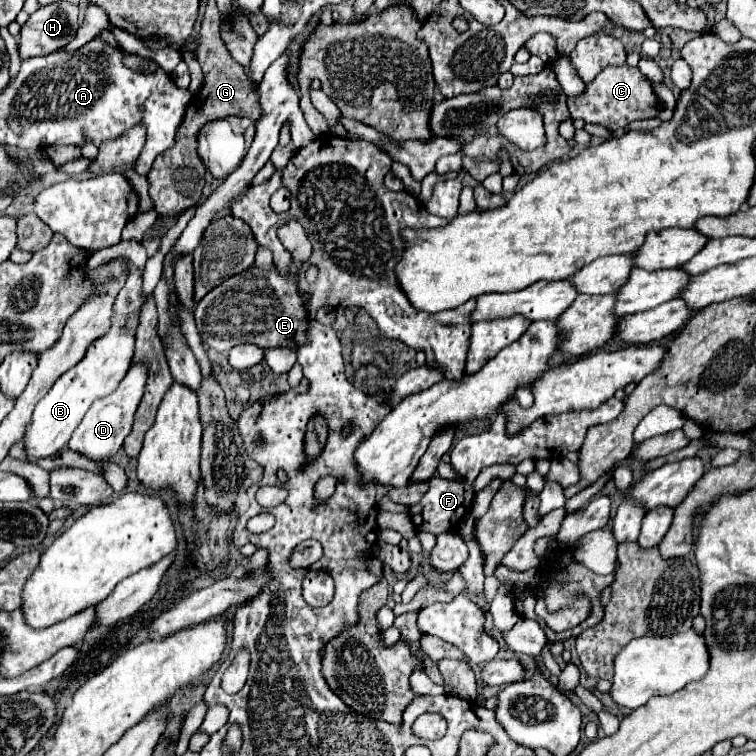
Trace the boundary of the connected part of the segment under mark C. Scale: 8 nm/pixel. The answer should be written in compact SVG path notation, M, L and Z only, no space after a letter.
M622 64L622 66L606 66L592 82L586 84L584 94L568 98L568 110L572 118L602 124L608 130L618 130L634 120L656 118L662 112L662 104L654 94L652 82L646 76L642 76L642 72L636 66Z

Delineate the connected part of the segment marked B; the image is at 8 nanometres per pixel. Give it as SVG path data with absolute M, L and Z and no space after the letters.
M130 270L126 286L116 298L116 322L112 322L112 330L104 338L92 342L84 360L70 368L66 374L62 374L56 380L56 384L48 390L48 394L36 404L32 422L26 426L24 434L24 452L28 462L36 462L38 458L48 458L60 452L68 444L68 438L82 422L92 402L108 396L122 382L134 354L134 334L126 330L126 320L128 314L138 312L144 306L144 302L146 298L142 298L142 274L138 270Z

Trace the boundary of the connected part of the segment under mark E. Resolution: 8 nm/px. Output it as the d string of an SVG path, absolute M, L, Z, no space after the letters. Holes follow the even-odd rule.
M252 266L240 274L234 274L232 278L216 286L212 292L208 292L194 308L194 314L178 300L178 314L182 320L184 338L192 348L196 360L200 362L202 374L206 378L208 376L216 378L212 364L206 358L206 352L202 348L202 342L206 342L210 348L218 352L228 352L238 344L256 344L264 350L266 348L298 350L308 342L308 336L306 336L308 310L304 308L306 306L304 302L306 298L298 290L298 282L294 276L288 276L288 278L280 276L276 266L272 266L270 270L260 270L258 266ZM194 316L196 316L196 326L194 326Z

